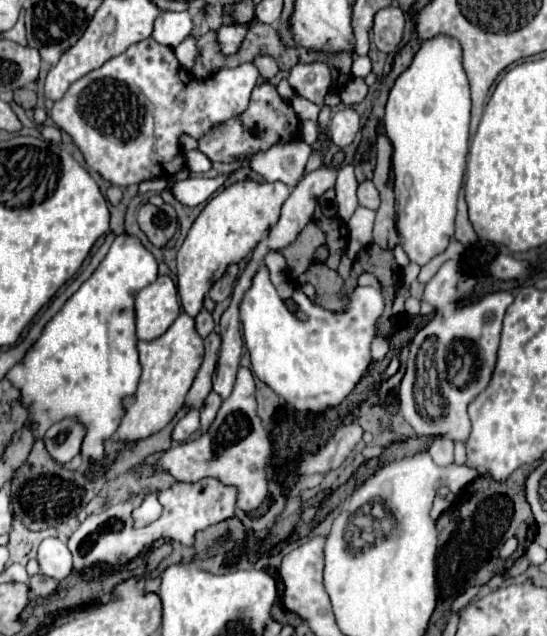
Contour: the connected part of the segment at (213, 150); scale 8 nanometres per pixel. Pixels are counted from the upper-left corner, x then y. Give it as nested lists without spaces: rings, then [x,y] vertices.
[[[270,81],[256,85],[250,97],[250,105],[238,117],[232,117],[198,139],[198,149],[212,161],[212,163],[232,163],[232,161],[250,161],[254,155],[268,151],[276,143],[288,143],[300,137],[300,119],[292,109],[290,101],[282,99],[276,87]]]

